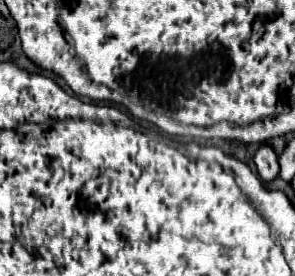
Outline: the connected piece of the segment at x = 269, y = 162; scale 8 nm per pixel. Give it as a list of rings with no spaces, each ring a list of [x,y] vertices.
[[[262,144],[254,156],[254,162],[256,162],[256,168],[258,168],[258,174],[264,178],[264,180],[272,180],[278,176],[278,154],[274,152],[274,148],[270,144]]]

